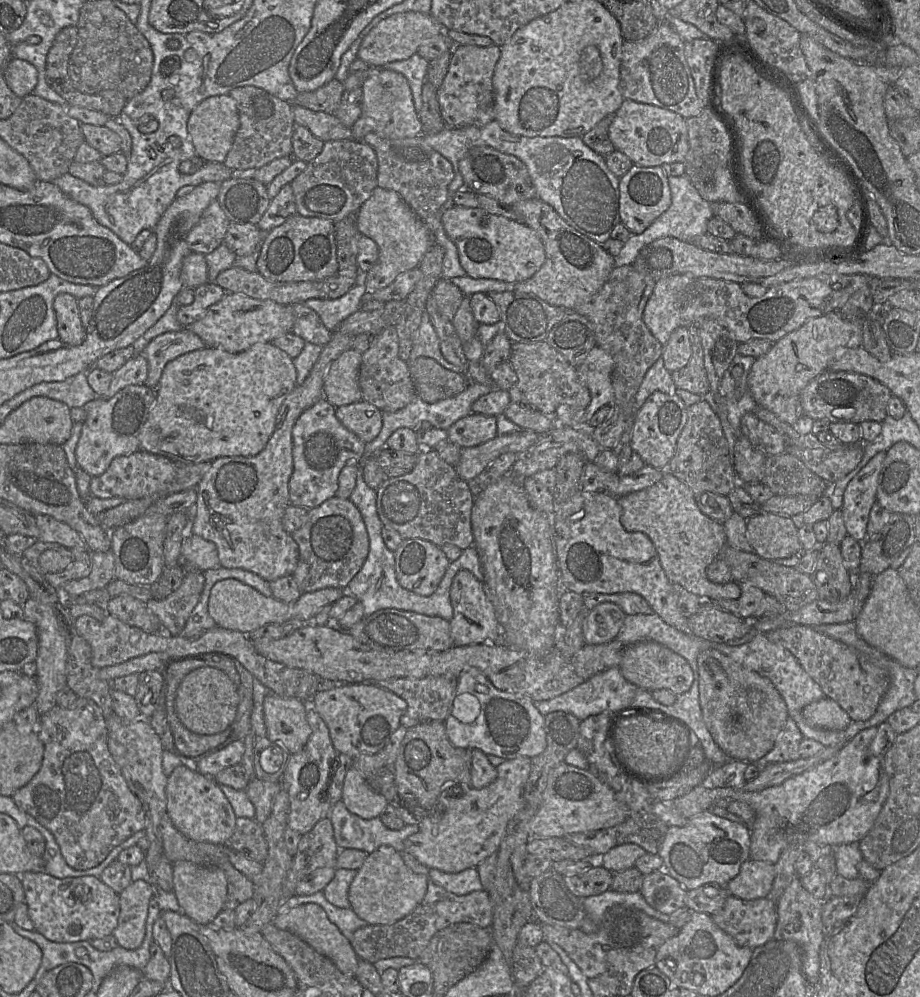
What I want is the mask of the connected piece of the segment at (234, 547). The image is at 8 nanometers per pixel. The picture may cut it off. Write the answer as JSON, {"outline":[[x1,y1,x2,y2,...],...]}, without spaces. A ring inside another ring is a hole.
{"outline":[[334,331,305,381,297,385,283,401,276,417,273,434,265,448,254,456,223,456,212,461,211,467,196,486,196,516,191,521,189,533,213,542,218,551,220,565,253,572,268,582,293,575,299,559,299,546,283,527,283,516,290,504,289,480,293,472,292,429,299,416,324,398,323,385,330,364,343,352,353,348,356,336]]}

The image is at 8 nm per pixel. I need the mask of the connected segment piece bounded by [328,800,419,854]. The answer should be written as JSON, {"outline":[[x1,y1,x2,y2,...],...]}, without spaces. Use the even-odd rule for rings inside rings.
{"outline":[[341,800,332,804,328,818,331,820,334,839,340,850,352,848,367,854,380,846,390,846,400,853,404,850,404,840,419,830,417,824,391,830,379,817,363,819,351,813]]}

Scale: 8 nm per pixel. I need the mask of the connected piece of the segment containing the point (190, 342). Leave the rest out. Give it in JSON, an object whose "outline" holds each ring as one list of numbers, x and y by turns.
{"outline":[[188,327,180,331,166,332,140,348,148,362,148,377,145,384,156,389,164,367,182,354,199,350,207,345]]}

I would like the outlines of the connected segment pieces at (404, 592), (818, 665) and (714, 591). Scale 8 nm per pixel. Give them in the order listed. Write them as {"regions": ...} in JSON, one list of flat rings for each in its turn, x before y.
{"regions":[[[363,466,358,467,356,486,350,496,350,500,360,511,366,525,369,537,369,552,360,571,352,578,346,588,346,594,351,594,361,603,364,616,369,616,378,610,394,608,424,614,438,616,450,622,453,617,453,608,450,601,450,589,454,576,459,570,470,571,478,581,484,584,484,575,477,549,472,546,464,549,458,559,451,561,435,592,429,596,422,596,403,588,396,577,395,553,388,549,382,538,383,524,378,516,376,508,376,490,370,488,363,477]],[[795,624,766,633,768,639,789,650,803,669,820,685,826,697,837,702,852,721,866,721,876,712,891,676,867,654,817,632,808,625]],[[664,471,660,481,646,489,618,498,618,504,621,507,622,526,628,532,642,532,650,538,658,553,660,564,672,584,683,586,703,600,733,600,740,597,741,589,737,582,717,584,707,577,708,566,718,557,722,547,727,543,726,533,721,524,701,512,693,492,685,483,668,471]]]}

